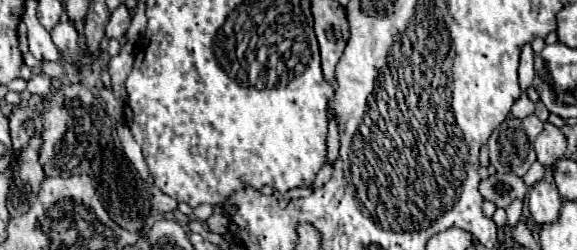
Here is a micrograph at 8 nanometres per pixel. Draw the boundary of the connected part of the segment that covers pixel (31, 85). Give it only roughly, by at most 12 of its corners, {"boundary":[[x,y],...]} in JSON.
{"boundary":[[34,75],[28,81],[28,91],[38,95],[50,93],[50,79]]}

